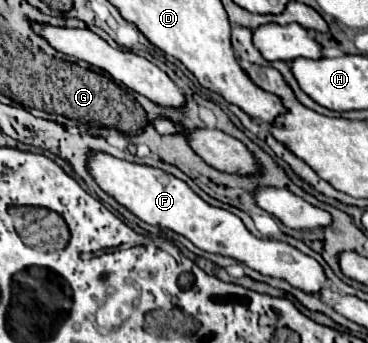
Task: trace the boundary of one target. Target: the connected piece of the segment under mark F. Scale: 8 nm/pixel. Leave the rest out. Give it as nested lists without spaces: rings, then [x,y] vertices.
[[[91,154],[89,170],[93,172],[93,178],[101,186],[103,192],[113,196],[119,204],[123,204],[129,212],[133,212],[137,218],[141,218],[147,224],[169,228],[187,240],[191,240],[197,248],[221,256],[231,256],[249,268],[261,272],[263,276],[273,276],[289,282],[291,286],[303,290],[305,294],[319,296],[321,286],[327,282],[327,276],[321,268],[321,264],[299,252],[287,242],[279,240],[265,240],[253,236],[239,216],[235,216],[229,210],[209,206],[203,198],[199,198],[183,180],[175,178],[173,174],[167,174],[163,170],[125,162],[119,158],[113,158],[109,154]]]

